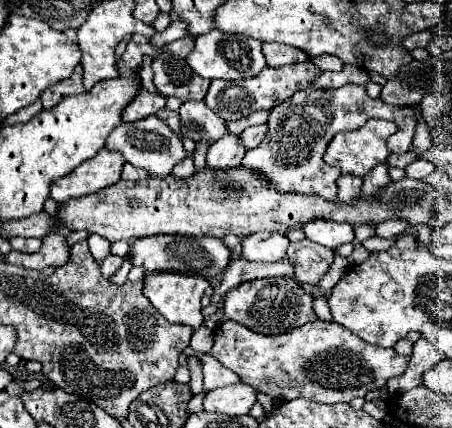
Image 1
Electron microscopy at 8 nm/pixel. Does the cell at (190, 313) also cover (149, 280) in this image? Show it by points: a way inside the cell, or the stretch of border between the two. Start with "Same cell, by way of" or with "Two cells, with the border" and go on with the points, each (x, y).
Same cell, by way of (167, 283)

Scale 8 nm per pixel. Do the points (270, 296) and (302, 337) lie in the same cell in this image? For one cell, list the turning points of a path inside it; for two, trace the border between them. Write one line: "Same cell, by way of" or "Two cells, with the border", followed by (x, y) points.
Two cells, with the border (228, 320), (241, 323), (245, 328), (254, 331), (254, 333), (279, 335), (289, 333), (298, 327), (302, 327), (302, 325), (316, 321), (317, 318)

